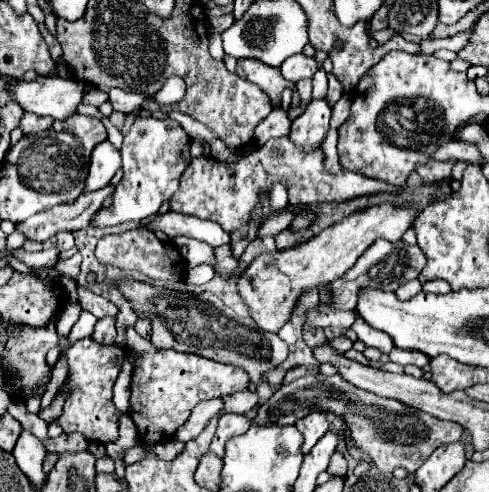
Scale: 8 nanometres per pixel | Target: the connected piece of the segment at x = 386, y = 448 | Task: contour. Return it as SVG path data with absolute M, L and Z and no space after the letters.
M308 374L282 386L270 396L270 400L256 406L252 426L294 424L296 420L304 418L314 410L332 410L340 414L348 422L350 436L356 446L362 448L384 474L392 472L394 468L406 468L408 472L416 472L438 446L460 440L464 430L462 426L456 426L456 422L444 422L420 410L412 410L412 406L404 406L402 402L360 390L358 386L352 386L350 382L340 378L340 374Z

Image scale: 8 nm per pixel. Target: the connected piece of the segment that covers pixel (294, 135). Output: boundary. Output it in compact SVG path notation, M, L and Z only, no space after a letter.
M326 98L312 100L304 114L292 122L290 140L302 146L304 150L314 150L322 144L328 128L330 128L332 106Z

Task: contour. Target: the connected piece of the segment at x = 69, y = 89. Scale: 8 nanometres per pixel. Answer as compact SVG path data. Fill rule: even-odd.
M38 76L32 82L18 80L12 86L12 98L20 102L26 112L64 120L78 114L78 106L84 104L84 82L58 76Z

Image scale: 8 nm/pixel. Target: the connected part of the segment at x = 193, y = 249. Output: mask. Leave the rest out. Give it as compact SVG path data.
M177 237L174 238L174 242L180 246L188 246L188 256L186 256L186 268L194 268L198 264L210 264L210 266L216 266L216 254L214 254L214 248L202 240L194 240L194 238Z

